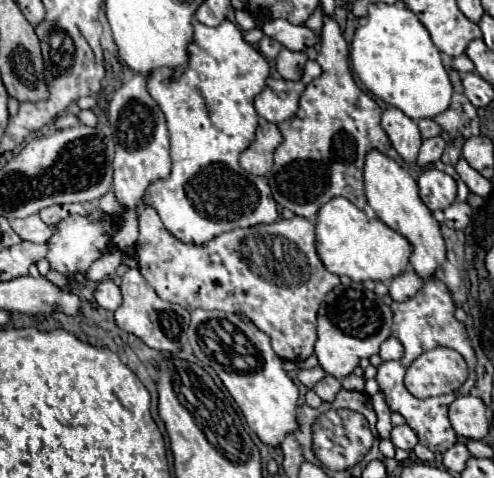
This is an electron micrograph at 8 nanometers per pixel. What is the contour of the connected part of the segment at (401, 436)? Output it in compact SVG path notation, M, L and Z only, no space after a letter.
M400 425L400 427L394 427L392 429L392 443L394 443L394 447L398 447L398 449L406 449L406 451L412 451L414 447L416 447L416 443L418 443L418 437L416 437L416 433L408 427L408 425Z

